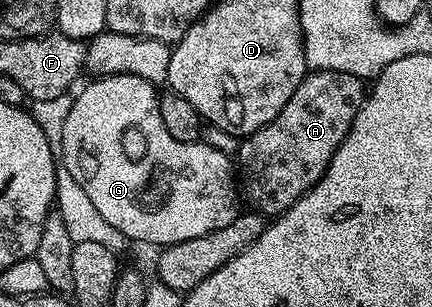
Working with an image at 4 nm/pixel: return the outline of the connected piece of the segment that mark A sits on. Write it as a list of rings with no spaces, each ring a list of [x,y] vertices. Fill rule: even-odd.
[[[310,71],[299,82],[295,94],[287,98],[287,106],[279,110],[277,117],[267,126],[255,130],[240,141],[241,149],[235,155],[239,165],[239,180],[243,185],[243,196],[250,200],[258,213],[269,218],[276,218],[287,211],[307,190],[311,190],[323,178],[335,150],[347,138],[351,126],[355,122],[355,114],[359,114],[361,103],[365,101],[367,88],[362,77],[352,76],[346,72]]]

